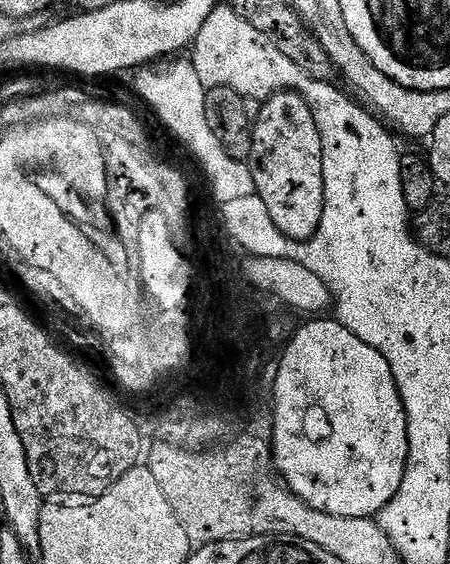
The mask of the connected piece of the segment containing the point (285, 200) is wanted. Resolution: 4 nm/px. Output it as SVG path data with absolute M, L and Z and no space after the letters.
M279 91L277 95L273 95L271 99L262 103L262 111L258 114L257 119L253 120L254 125L254 144L252 145L252 168L255 177L256 193L262 198L262 205L265 214L272 217L275 232L279 236L285 237L290 241L309 241L316 233L316 229L322 220L324 213L324 173L322 172L322 142L320 141L320 129L316 129L316 117L312 117L312 109L308 109L308 105L299 95L295 95L292 91Z

